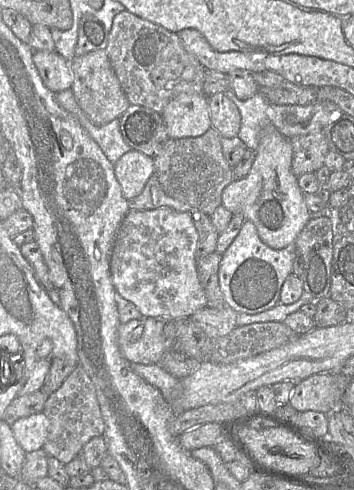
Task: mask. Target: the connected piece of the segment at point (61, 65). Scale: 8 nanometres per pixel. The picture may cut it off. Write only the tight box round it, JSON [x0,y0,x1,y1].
[33,51,72,94]

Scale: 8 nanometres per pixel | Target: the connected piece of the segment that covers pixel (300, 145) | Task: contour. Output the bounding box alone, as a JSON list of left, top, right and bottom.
[290,131,329,176]

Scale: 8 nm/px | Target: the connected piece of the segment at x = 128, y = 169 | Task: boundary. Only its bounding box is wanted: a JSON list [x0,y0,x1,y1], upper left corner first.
[114,150,154,201]

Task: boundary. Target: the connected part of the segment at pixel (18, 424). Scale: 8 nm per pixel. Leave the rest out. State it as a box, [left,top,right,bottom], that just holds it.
[11,412,50,453]

